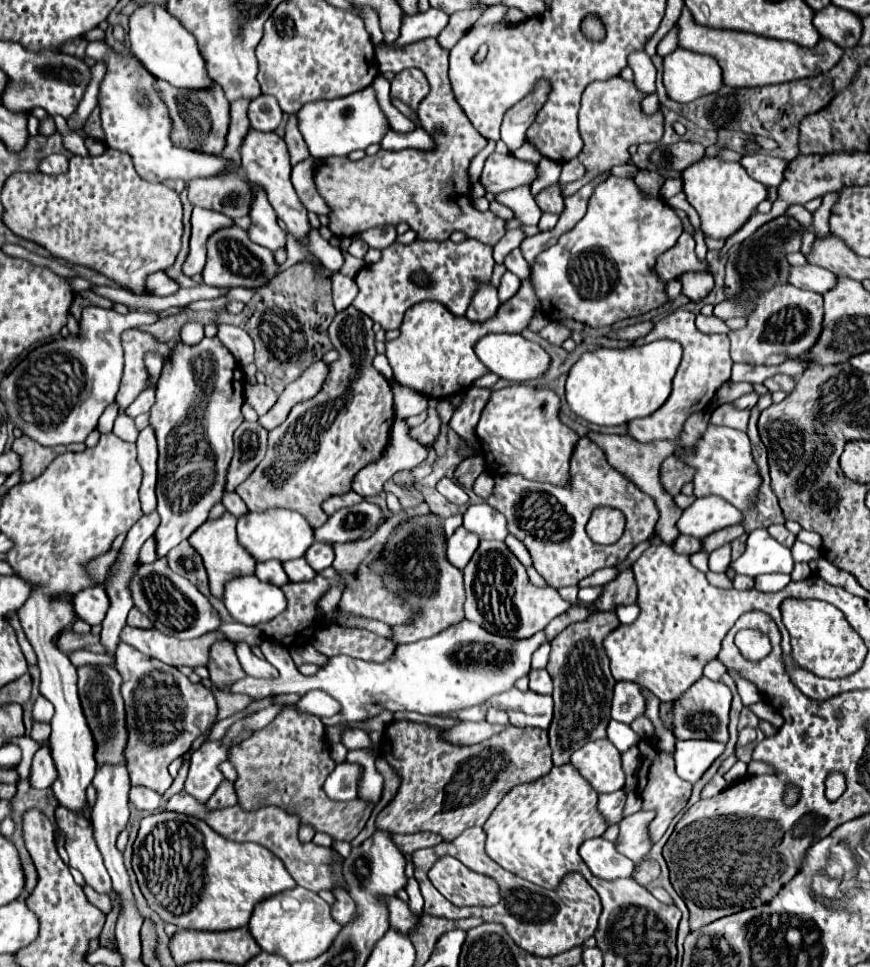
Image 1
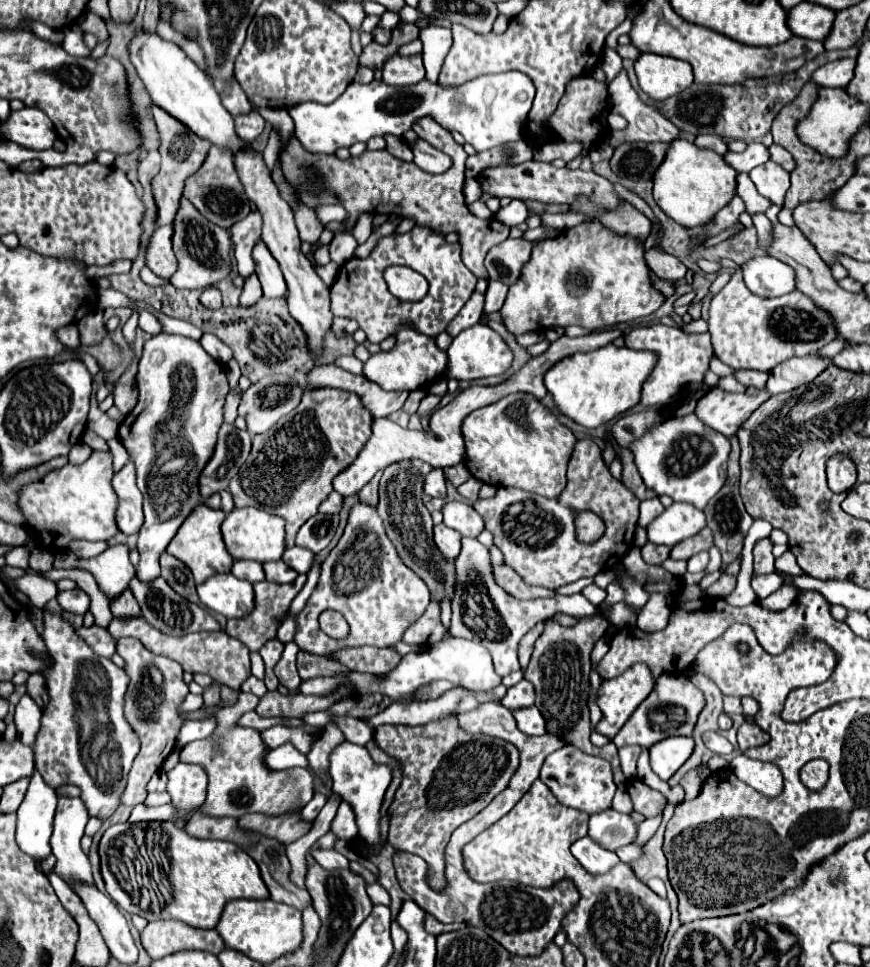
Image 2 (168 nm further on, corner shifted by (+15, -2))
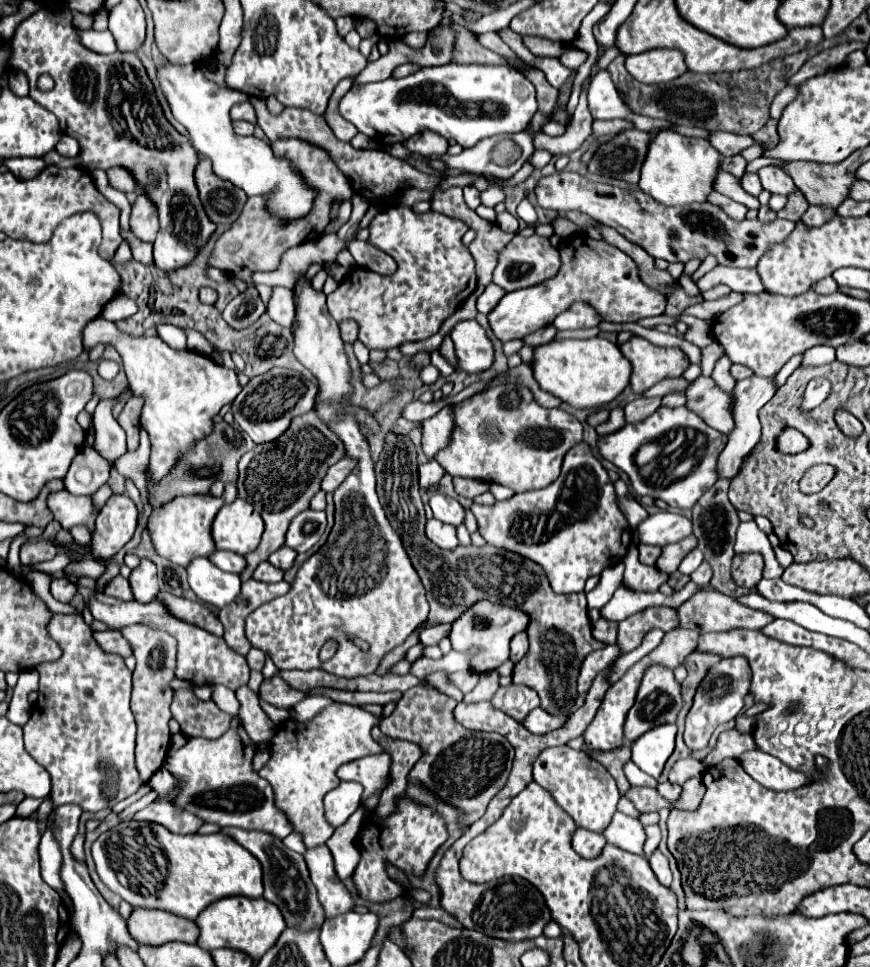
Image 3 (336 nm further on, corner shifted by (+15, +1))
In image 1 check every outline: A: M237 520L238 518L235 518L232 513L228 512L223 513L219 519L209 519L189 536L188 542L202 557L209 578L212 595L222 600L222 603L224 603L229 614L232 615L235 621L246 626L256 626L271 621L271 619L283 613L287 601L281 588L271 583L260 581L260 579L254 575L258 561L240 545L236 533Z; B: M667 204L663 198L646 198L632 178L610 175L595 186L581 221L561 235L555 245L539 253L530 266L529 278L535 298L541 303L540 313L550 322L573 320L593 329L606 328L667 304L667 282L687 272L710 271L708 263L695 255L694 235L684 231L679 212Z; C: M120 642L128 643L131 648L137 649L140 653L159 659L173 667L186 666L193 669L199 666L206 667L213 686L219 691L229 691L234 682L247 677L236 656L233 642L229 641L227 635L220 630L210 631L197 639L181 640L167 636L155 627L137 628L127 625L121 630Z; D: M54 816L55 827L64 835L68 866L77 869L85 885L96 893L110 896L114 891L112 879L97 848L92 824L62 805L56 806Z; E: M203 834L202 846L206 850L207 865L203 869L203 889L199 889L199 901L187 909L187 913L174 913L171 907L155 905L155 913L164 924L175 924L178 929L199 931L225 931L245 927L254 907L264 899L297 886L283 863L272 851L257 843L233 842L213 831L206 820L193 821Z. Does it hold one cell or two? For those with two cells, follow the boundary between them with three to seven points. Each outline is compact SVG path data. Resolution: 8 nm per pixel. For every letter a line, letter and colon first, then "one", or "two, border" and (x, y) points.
A: two, border (253, 574), (231, 578), (224, 585), (222, 599)
B: two, border (683, 230), (674, 244), (656, 259), (654, 265), (654, 270), (666, 282)
C: two, border (227, 640), (219, 640), (210, 649), (209, 662), (206, 666)
D: one
E: one

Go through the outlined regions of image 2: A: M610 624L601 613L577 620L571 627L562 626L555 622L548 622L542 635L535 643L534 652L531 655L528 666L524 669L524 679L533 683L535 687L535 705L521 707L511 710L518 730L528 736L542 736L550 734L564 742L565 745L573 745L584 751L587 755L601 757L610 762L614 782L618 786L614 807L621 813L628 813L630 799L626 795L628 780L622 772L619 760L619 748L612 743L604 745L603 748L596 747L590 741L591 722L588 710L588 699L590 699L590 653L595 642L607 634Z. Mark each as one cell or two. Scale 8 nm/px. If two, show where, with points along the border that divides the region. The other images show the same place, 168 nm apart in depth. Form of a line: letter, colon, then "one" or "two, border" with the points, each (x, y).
A: two, border (535, 705), (544, 720), (547, 733)

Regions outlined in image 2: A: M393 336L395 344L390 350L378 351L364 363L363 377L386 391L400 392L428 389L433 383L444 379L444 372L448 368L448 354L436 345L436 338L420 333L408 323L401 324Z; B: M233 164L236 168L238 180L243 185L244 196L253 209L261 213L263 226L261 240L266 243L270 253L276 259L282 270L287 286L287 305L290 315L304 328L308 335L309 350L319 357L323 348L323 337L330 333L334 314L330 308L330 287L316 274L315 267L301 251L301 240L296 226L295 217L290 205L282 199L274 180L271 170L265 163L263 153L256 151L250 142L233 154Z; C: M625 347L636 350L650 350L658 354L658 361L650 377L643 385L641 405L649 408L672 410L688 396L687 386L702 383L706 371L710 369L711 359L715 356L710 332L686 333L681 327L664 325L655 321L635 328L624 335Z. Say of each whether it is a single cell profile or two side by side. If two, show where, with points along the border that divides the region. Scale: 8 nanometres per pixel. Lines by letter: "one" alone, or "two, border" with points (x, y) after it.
A: one
B: one
C: one

